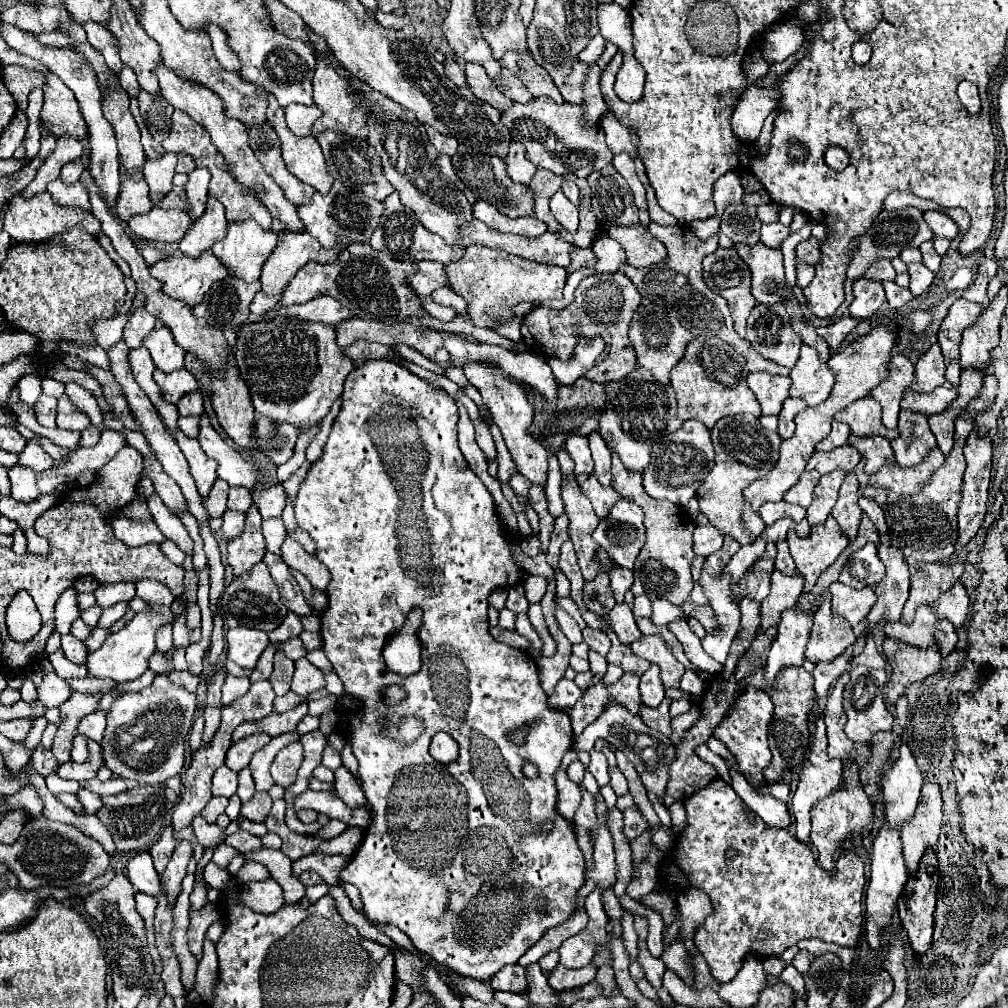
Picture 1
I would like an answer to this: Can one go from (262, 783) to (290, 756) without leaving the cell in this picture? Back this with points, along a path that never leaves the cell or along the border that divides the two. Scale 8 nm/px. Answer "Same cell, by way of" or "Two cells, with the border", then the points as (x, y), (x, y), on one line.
Two cells, with the border (275, 785), (274, 779), (270, 774), (270, 768), (276, 754), (286, 746), (299, 741)

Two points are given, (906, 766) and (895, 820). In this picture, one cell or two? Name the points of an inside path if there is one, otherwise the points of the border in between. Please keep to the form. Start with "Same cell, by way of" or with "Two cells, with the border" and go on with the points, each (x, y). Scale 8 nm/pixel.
Same cell, by way of (895, 793)

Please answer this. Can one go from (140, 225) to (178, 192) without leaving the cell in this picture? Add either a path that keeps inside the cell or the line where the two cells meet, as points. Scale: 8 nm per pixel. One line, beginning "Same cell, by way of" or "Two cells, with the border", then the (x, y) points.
Two cells, with the border (155, 204), (157, 207), (163, 209), (181, 208), (182, 210), (187, 211)

